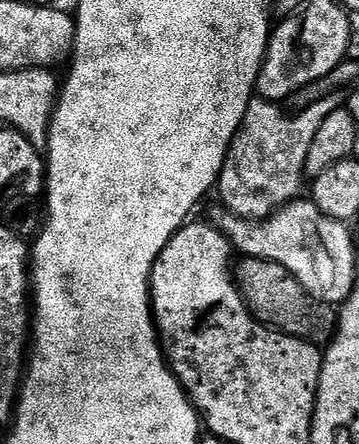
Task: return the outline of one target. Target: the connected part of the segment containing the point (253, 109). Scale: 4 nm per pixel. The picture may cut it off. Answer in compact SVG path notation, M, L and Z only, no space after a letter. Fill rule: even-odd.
M333 95L287 117L279 104L253 96L220 172L218 194L224 200L223 208L238 217L263 221L289 201L297 200L301 196L300 188L306 185L304 168L310 145L323 121L341 105L341 98Z

